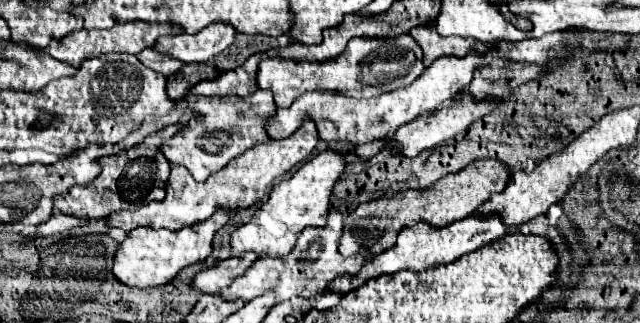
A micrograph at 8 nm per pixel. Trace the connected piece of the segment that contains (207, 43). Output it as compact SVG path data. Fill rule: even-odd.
M214 22L208 28L200 30L198 34L180 34L180 36L160 36L156 42L156 50L170 54L186 64L192 62L210 62L214 60L222 50L226 50L234 38L236 28L226 22Z

